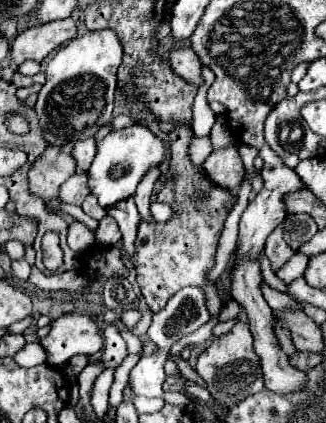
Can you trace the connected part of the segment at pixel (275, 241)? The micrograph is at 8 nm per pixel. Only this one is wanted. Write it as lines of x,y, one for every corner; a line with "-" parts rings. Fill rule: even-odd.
283,222
269,234
265,242
265,254
269,256
273,270
281,268
293,256
293,250
287,246
287,242
283,242

